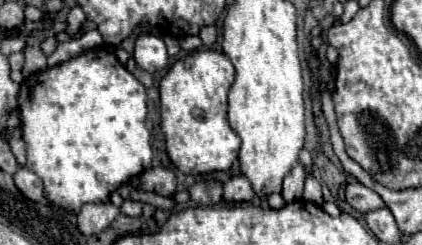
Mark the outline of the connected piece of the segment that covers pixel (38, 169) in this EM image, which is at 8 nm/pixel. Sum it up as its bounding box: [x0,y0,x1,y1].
[18,45,152,213]

